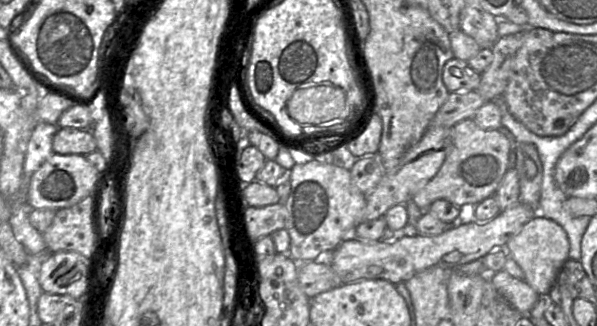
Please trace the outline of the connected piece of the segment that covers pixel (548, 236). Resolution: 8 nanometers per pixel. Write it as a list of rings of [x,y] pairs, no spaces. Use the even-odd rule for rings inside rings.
[[[535,215],[507,242],[507,251],[521,267],[526,283],[539,295],[548,294],[564,263],[569,259],[567,233],[552,219]]]

